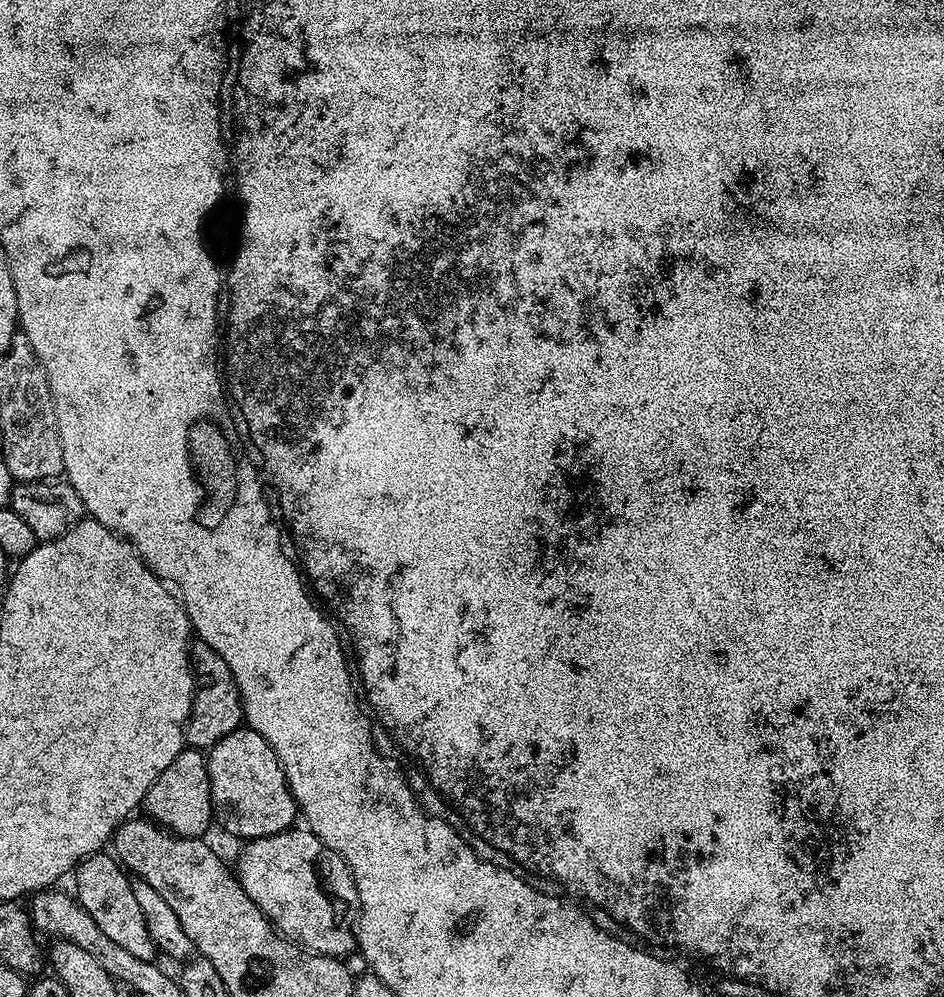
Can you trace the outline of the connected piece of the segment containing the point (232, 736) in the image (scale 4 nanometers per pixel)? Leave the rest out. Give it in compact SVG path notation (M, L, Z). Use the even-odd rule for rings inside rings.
M241 726L233 730L230 734L226 734L226 738L222 738L213 748L207 749L208 773L210 774L210 794L212 795L212 815L217 825L221 824L226 831L232 836L241 836L241 841L257 840L258 838L266 838L273 836L279 832L285 832L286 829L293 827L298 820L298 809L296 807L296 799L292 797L292 791L288 785L286 774L282 770L282 766L278 762L278 758L274 754L274 750L270 746L270 742L266 742L266 738L262 738L262 734L255 732L253 728Z

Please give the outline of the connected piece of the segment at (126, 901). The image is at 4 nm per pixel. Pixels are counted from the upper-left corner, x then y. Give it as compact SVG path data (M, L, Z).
M101 850L76 865L76 901L86 910L86 914L90 914L90 918L94 918L98 930L102 930L106 938L122 946L122 950L134 954L134 958L155 961L158 956L156 944L150 938L150 930L146 930L146 918L142 918L142 910L134 898L129 873L115 855L108 853L107 856L106 853L107 851Z

